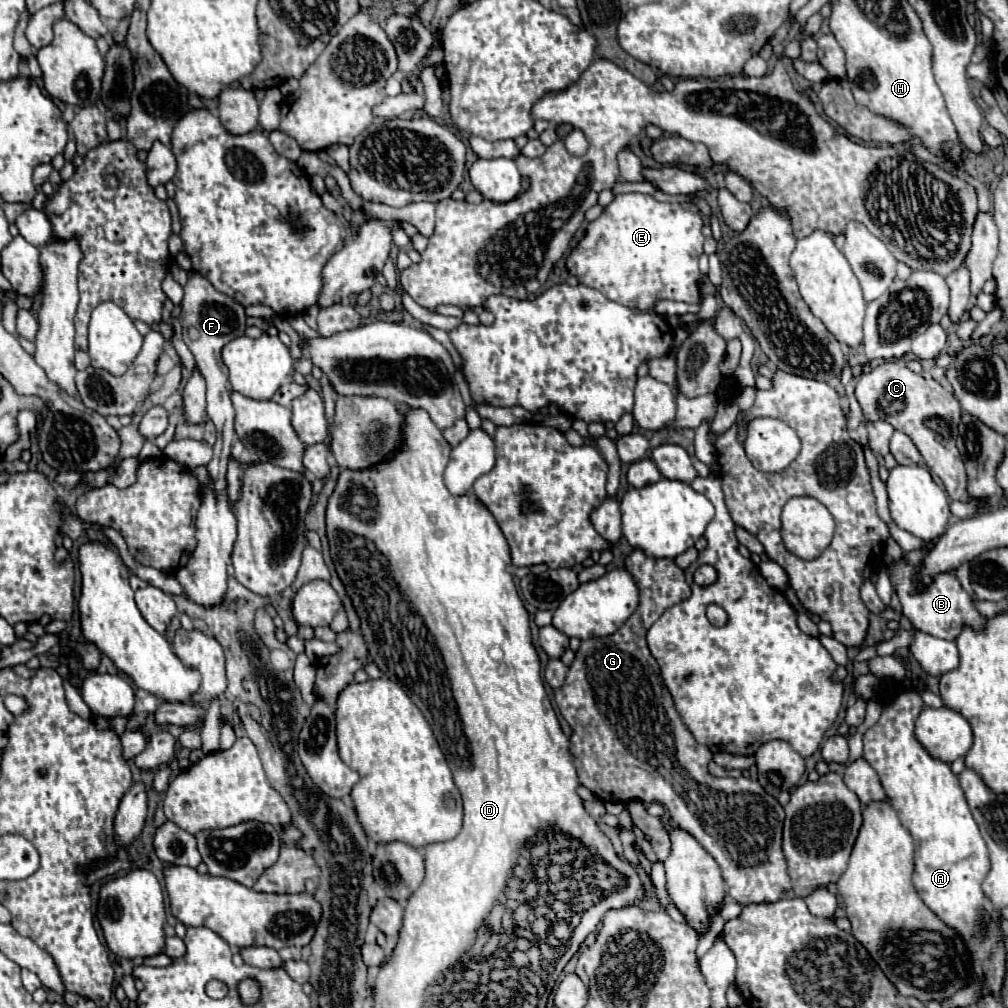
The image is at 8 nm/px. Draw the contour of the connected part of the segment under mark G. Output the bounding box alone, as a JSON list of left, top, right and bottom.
[554,550,792,906]

